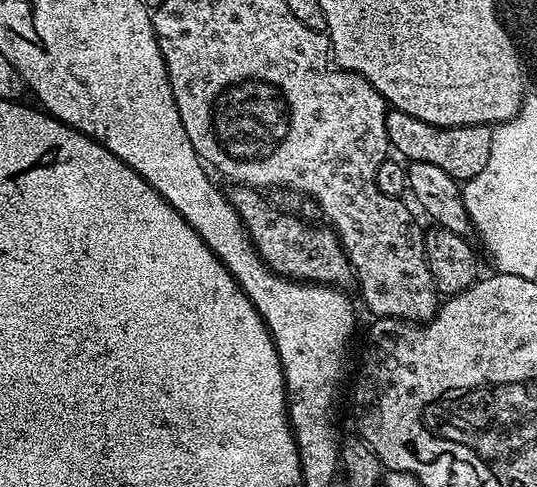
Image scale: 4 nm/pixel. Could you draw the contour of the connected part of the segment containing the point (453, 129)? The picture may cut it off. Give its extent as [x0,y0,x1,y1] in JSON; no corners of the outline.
[386,109,492,180]

